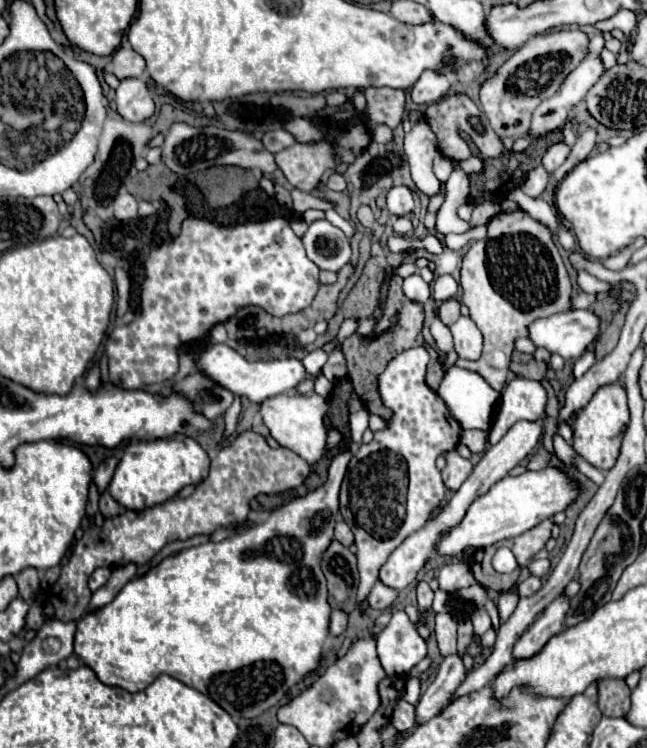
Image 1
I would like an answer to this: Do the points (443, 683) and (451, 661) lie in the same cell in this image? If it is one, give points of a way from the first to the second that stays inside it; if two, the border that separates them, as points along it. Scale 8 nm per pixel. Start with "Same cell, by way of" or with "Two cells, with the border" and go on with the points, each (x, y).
Same cell, by way of (444, 668)

